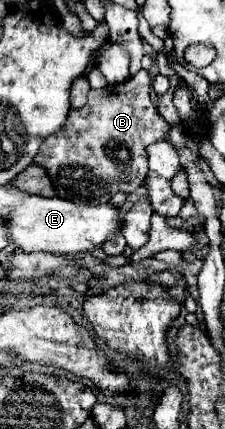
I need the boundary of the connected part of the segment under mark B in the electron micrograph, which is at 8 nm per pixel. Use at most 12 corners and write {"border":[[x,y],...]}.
{"border":[[141,70],[89,90],[43,140],[57,196],[105,204],[145,182],[169,124]]}

